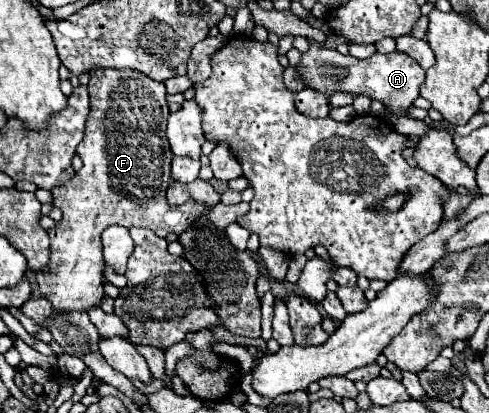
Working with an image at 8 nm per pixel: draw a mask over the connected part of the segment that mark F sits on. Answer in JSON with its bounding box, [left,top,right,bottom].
[36,67,248,311]

